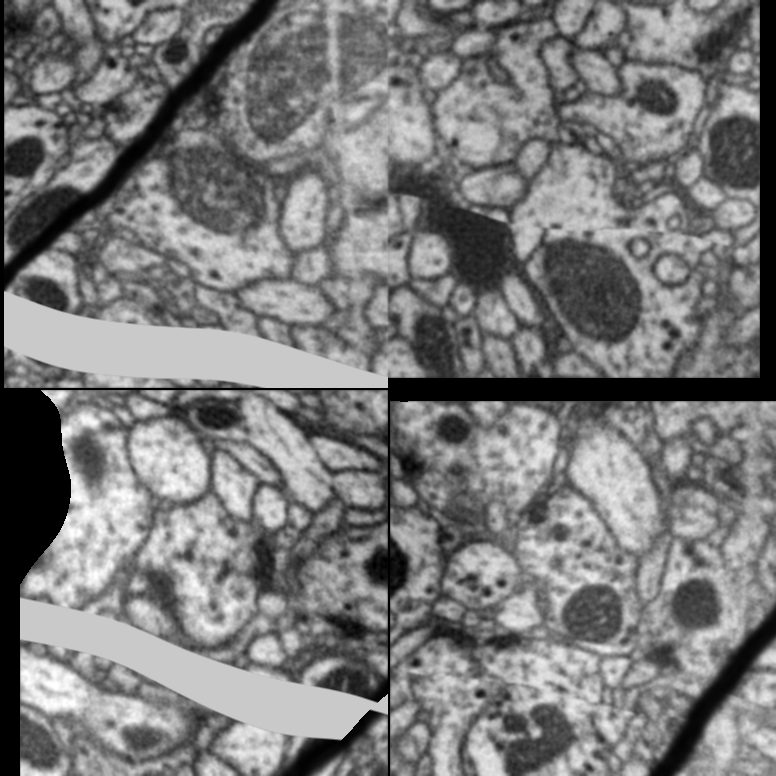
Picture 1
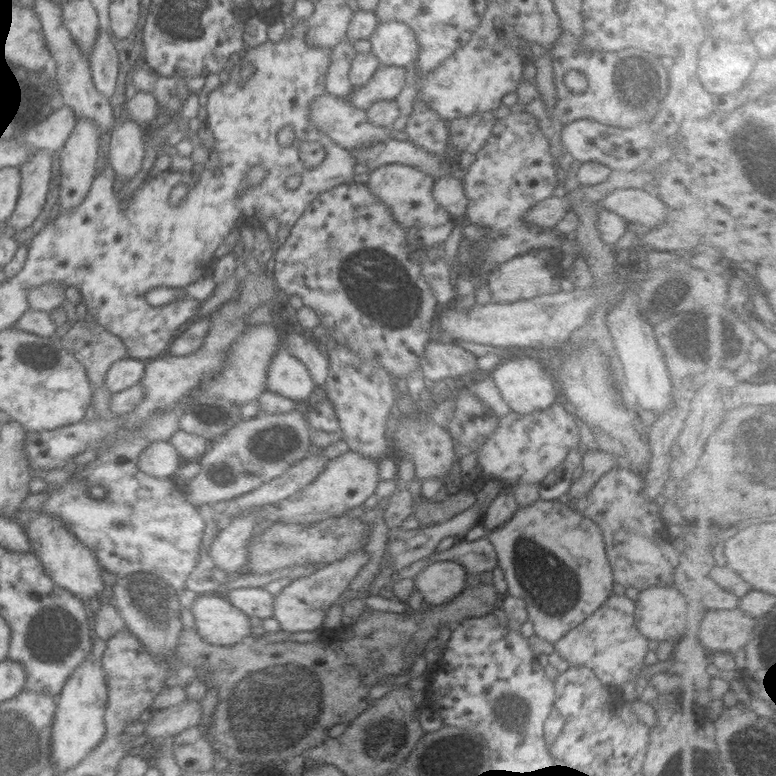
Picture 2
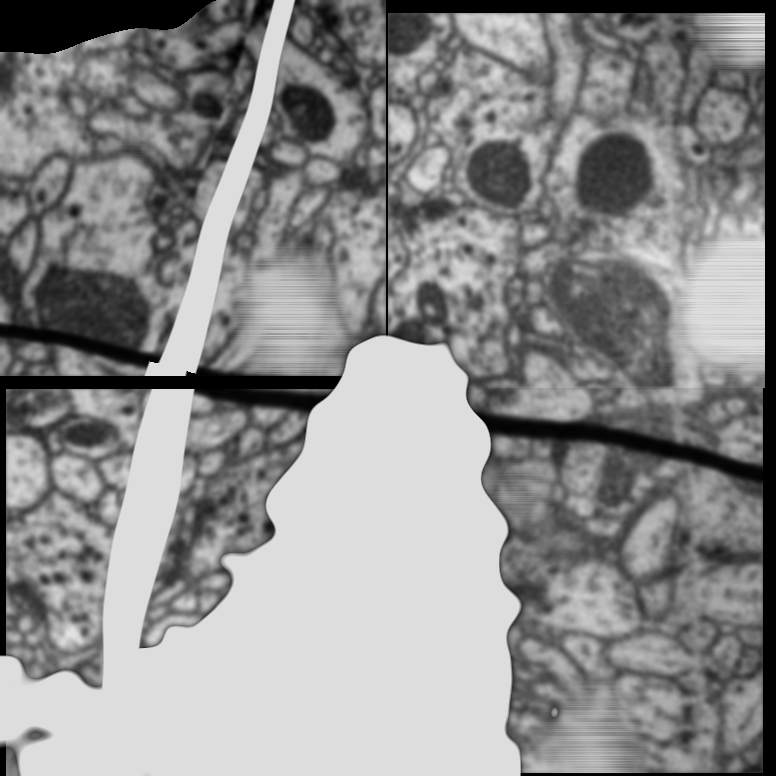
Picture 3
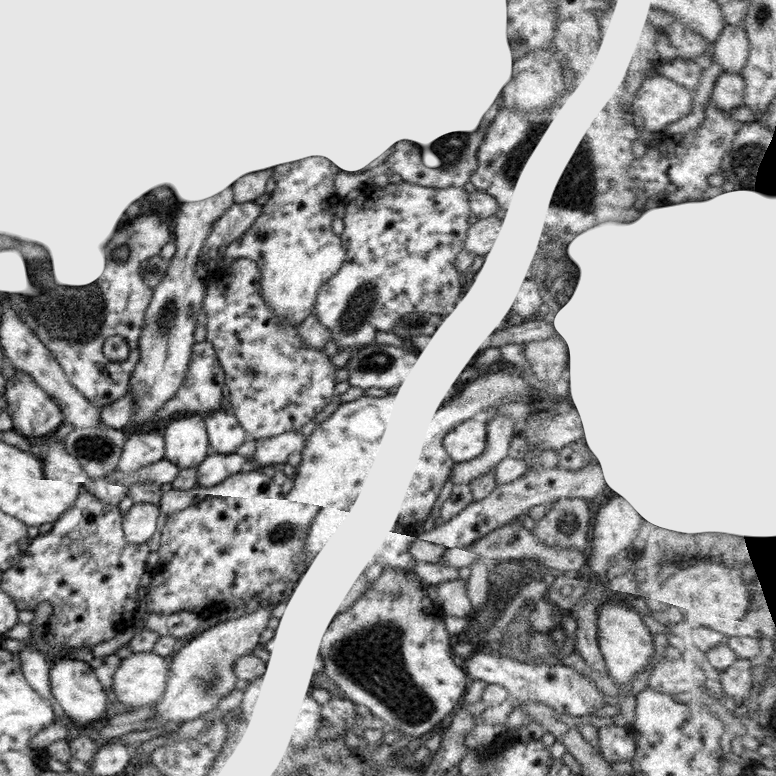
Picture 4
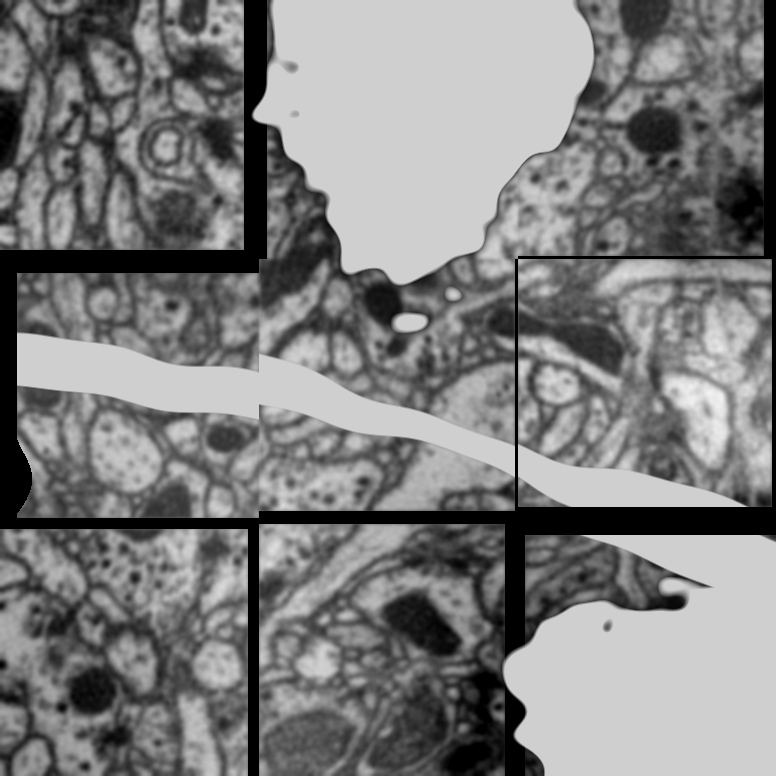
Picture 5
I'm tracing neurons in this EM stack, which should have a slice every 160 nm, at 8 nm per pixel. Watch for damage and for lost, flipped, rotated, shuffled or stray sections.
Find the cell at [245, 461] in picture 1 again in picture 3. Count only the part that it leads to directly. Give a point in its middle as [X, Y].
[192, 436]

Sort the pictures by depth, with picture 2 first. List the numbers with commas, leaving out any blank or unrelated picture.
2, 5, 4, 3, 1

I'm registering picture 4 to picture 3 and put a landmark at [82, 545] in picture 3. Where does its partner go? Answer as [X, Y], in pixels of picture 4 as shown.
[104, 560]

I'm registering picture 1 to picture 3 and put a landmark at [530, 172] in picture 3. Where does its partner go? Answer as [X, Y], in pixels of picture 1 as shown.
[622, 609]

